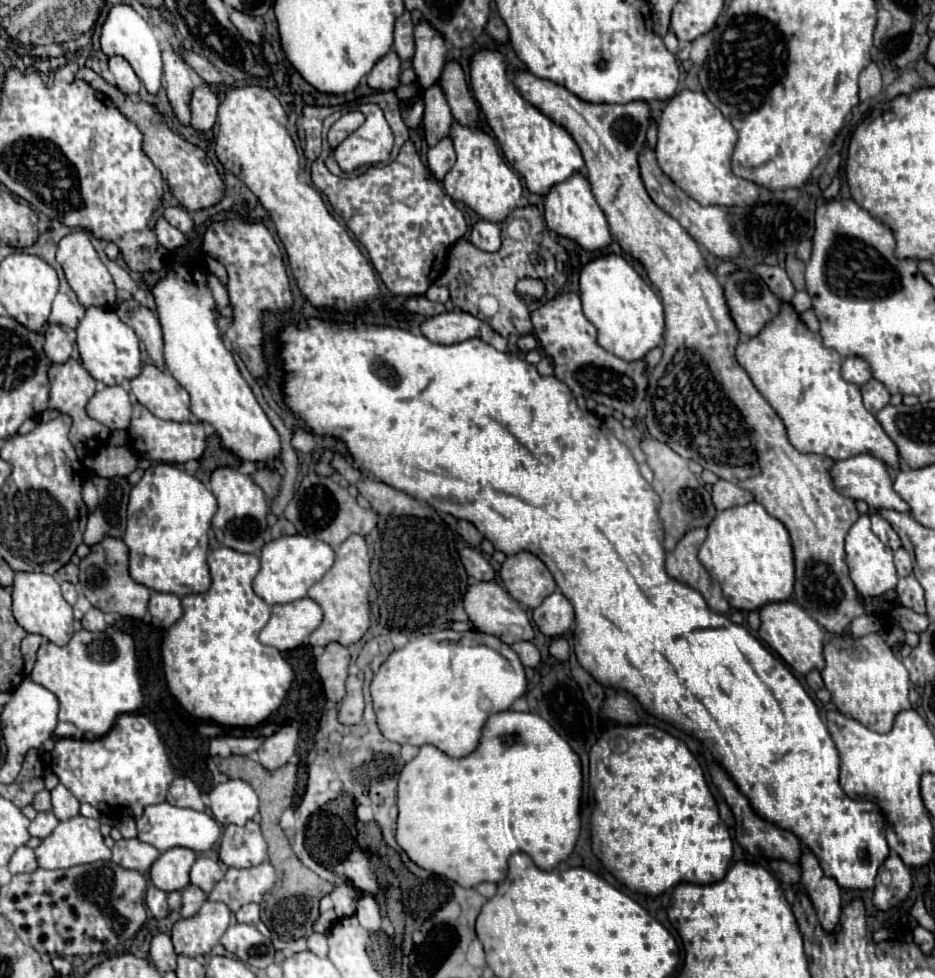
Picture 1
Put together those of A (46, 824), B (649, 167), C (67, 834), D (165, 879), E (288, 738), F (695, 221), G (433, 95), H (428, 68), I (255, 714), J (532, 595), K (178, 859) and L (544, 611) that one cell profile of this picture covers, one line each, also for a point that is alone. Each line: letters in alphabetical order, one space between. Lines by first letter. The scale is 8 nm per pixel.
A
B F
C
D K
E
G
H
I
J
L

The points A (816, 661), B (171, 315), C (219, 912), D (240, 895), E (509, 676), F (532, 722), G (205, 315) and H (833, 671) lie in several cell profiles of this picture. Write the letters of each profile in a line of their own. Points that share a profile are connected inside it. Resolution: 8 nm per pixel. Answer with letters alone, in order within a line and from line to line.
A
B G
C
D
E
F
H

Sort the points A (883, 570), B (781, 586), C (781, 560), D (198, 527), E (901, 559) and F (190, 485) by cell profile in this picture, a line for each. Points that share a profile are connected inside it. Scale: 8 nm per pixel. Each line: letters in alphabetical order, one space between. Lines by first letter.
A
B C
D F
E

